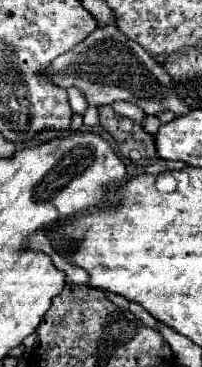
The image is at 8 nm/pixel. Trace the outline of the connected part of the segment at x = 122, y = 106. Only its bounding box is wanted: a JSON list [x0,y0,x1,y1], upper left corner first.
[112,101,146,123]

